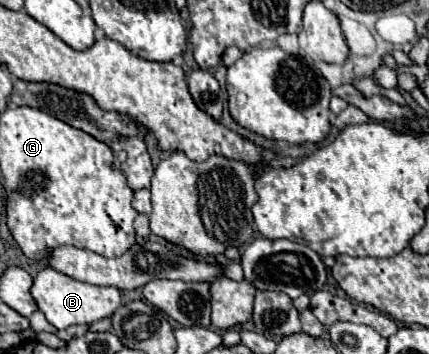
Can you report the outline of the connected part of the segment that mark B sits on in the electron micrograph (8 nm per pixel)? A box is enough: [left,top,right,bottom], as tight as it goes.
[31,267,121,329]

